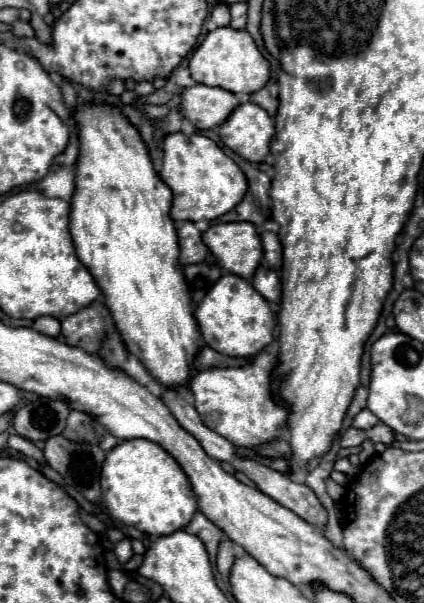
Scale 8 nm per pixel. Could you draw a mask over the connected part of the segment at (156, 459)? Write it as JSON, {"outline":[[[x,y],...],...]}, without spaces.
{"outline":[[[124,440],[116,448],[112,448],[106,454],[104,466],[100,468],[100,487],[102,491],[102,508],[108,513],[110,518],[126,526],[134,526],[144,534],[152,536],[164,536],[172,534],[176,530],[182,530],[188,526],[192,516],[198,510],[198,500],[196,494],[190,488],[190,482],[178,462],[158,444],[150,440]]]}

